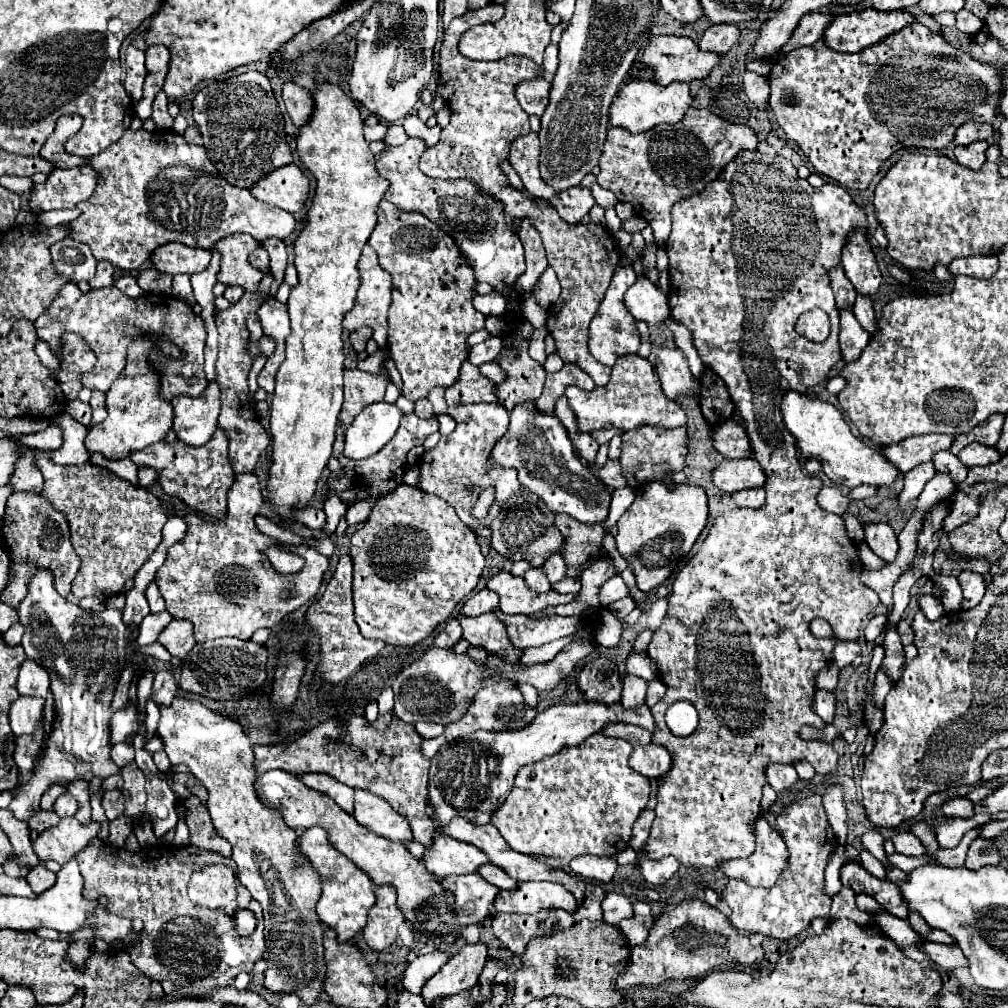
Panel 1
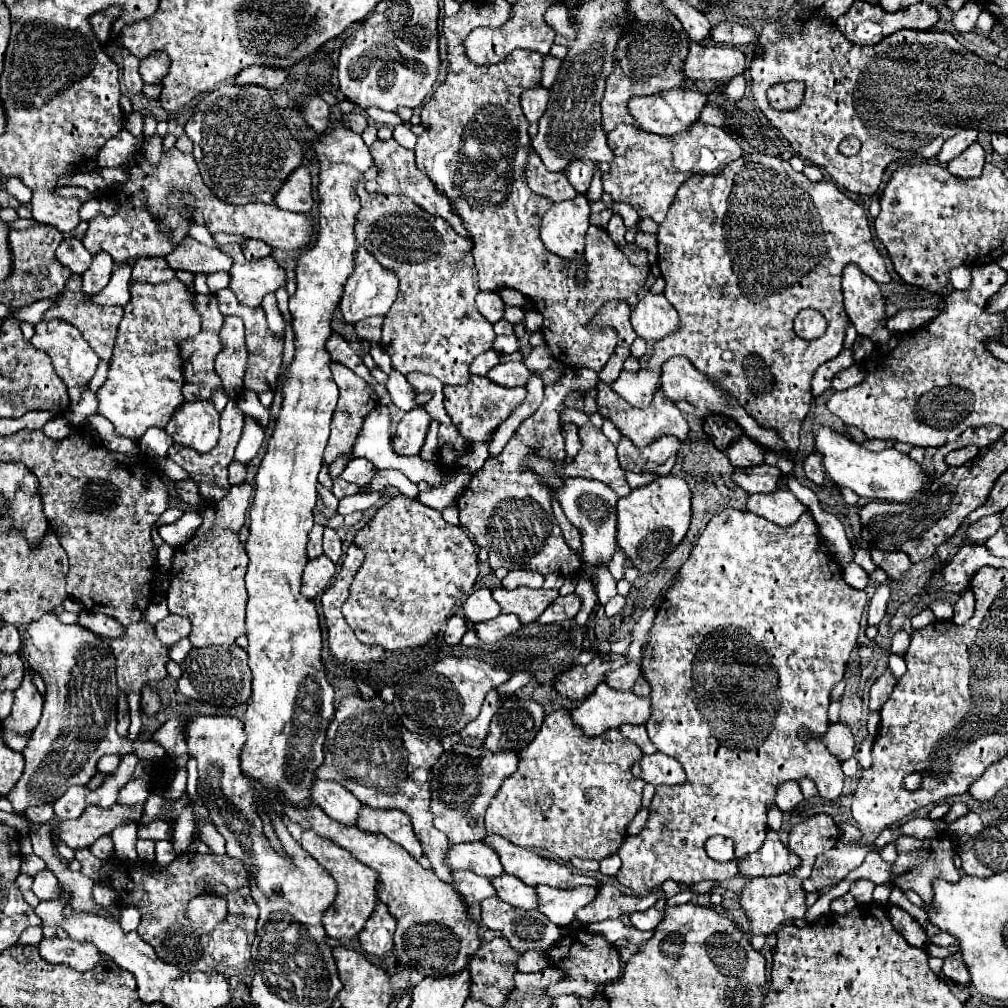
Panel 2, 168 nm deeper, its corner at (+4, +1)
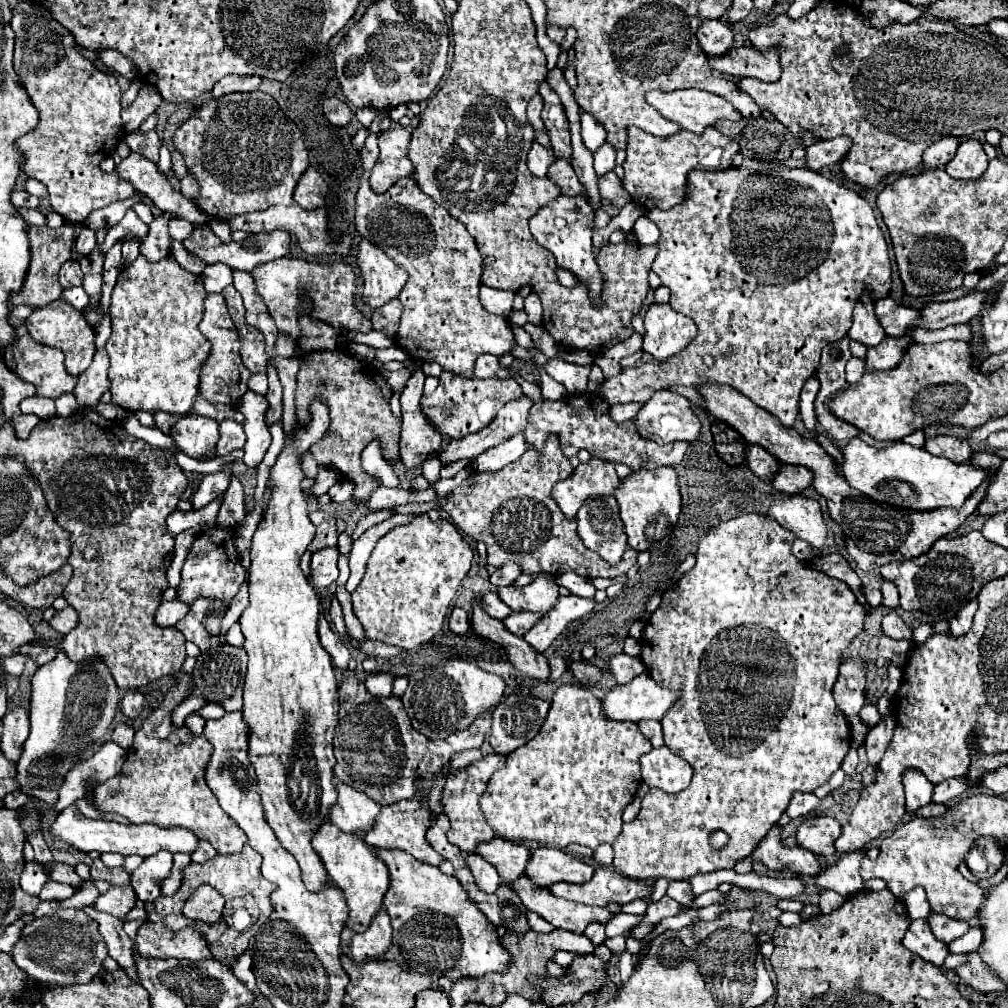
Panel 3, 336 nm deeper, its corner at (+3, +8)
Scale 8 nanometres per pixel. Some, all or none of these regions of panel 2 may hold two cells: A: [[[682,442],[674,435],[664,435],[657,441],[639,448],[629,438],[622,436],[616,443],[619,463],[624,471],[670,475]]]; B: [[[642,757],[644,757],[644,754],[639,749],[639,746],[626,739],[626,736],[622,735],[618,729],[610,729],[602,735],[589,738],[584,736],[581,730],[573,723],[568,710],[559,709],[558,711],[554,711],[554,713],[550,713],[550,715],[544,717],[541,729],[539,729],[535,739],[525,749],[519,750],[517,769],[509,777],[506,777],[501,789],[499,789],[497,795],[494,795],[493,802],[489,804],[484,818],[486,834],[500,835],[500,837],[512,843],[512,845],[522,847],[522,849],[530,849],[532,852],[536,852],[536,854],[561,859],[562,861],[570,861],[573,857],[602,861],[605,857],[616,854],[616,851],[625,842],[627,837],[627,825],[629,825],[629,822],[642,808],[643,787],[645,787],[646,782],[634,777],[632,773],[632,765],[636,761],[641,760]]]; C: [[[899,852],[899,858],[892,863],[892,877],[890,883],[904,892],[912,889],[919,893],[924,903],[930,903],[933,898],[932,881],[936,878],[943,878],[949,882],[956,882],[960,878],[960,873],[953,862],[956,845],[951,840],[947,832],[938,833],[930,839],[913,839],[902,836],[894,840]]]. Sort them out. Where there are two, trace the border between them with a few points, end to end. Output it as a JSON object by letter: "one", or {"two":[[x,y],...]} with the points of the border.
{"A":"one","B":"one","C":"one"}

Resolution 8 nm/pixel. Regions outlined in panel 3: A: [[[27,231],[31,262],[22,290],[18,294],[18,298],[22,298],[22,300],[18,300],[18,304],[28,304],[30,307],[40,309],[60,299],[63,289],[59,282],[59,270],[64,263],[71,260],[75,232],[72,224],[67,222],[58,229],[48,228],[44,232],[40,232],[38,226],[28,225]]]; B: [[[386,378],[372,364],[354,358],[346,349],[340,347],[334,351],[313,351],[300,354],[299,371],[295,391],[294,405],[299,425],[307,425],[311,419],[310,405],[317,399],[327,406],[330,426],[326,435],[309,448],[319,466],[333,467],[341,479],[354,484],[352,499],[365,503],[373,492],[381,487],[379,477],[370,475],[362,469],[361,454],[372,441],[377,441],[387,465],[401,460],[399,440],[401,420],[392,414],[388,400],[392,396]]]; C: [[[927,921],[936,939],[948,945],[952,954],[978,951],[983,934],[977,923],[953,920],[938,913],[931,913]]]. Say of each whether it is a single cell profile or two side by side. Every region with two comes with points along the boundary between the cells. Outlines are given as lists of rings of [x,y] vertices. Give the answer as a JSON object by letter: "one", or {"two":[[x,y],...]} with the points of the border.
{"A":"one","B":"one","C":{"two":[[972,923],[962,935],[946,944]]}}

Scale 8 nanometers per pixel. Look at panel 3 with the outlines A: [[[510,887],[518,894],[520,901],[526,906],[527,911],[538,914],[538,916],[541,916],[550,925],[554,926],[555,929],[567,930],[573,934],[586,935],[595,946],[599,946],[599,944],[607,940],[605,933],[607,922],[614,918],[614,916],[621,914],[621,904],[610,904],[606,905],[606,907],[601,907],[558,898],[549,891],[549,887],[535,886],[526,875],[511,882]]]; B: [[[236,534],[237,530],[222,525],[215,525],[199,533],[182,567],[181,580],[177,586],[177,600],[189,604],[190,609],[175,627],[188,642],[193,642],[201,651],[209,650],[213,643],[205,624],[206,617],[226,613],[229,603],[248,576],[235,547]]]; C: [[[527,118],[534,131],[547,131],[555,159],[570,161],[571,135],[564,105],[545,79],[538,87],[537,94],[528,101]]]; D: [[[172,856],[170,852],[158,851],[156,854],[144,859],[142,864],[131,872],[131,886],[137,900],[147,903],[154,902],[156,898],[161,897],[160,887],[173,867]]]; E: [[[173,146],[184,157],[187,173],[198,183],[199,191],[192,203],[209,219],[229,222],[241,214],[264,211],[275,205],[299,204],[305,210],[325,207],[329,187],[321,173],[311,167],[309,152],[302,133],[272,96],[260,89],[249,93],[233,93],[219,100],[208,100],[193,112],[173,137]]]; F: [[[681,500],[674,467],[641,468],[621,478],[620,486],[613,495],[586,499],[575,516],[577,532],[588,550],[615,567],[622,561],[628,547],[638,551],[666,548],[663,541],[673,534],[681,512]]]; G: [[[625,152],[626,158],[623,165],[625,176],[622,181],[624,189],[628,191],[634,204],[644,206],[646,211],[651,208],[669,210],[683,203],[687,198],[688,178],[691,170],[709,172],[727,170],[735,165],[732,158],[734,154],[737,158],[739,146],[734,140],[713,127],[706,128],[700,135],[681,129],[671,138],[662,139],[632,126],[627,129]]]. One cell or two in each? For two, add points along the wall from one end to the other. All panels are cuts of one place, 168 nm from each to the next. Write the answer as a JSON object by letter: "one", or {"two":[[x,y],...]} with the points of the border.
{"A":{"two":[[604,925],[595,918],[586,926],[583,931],[584,934]]},"B":{"two":[[228,603],[222,599],[200,596],[191,605]]},"C":{"two":[[537,94],[542,99],[540,117],[546,130]]},"D":"one","E":{"two":[[310,167],[303,172],[295,185],[292,195],[295,202]]},"F":{"two":[[613,494],[621,520],[629,546]]},"G":"one"}

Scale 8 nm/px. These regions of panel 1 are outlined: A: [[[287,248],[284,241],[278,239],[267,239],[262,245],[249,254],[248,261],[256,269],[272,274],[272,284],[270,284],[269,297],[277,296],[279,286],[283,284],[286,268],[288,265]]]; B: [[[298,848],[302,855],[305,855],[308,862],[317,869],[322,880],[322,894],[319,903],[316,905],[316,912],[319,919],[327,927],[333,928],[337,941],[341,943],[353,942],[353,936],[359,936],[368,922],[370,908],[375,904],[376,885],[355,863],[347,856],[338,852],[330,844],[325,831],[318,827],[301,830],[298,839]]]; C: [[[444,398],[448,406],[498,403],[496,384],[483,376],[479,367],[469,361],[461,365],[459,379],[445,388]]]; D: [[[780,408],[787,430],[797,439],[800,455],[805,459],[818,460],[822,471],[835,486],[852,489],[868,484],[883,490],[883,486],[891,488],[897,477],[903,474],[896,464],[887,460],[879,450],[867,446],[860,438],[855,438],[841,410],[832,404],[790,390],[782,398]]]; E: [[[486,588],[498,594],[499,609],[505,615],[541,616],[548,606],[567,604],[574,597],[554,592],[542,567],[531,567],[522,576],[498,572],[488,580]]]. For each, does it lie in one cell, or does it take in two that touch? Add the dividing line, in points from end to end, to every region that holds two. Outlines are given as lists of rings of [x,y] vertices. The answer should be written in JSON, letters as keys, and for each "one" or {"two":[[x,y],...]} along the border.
{"A":{"two":[[262,244],[269,257],[269,271]]},"B":"one","C":"one","D":"one","E":{"two":[[522,576],[527,585],[535,591],[545,592],[552,589]]}}

